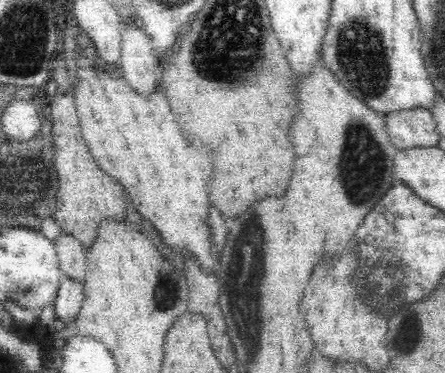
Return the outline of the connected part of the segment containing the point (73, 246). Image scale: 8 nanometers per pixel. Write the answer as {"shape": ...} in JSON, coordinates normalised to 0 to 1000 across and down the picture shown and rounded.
{"shape":[[[137,614],[119,649],[133,697],[137,732],[175,753],[191,748],[196,716],[191,662],[162,627]]]}

